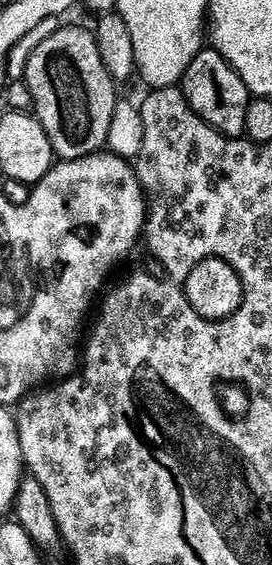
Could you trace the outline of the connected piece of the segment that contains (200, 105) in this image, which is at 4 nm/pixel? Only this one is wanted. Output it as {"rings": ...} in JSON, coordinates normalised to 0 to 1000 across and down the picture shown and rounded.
{"rings":[[[728,92],[706,117],[691,117],[662,154],[684,166],[699,191],[750,218],[776,219],[816,239],[849,244],[886,242],[901,235],[901,209],[926,179],[926,165],[912,159],[897,138],[868,131],[857,117],[805,92]]]}

